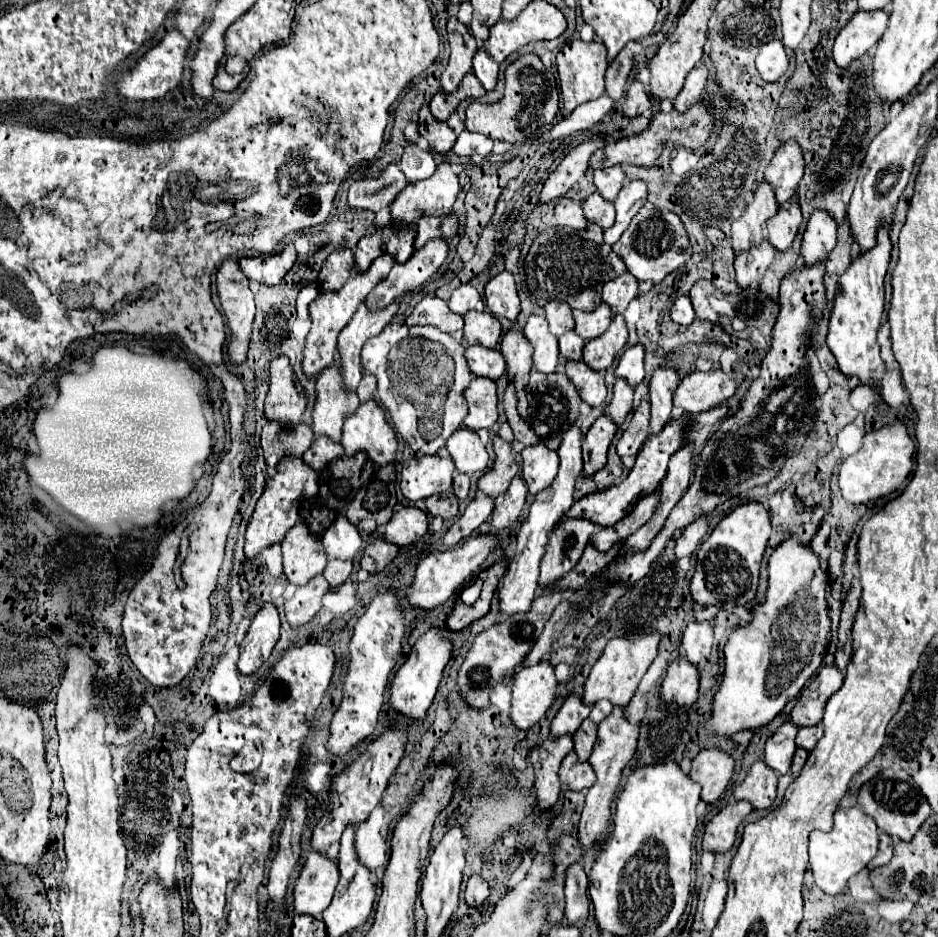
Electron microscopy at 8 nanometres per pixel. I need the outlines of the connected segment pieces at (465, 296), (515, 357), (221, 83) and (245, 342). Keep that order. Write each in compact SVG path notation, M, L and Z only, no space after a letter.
M465 284L465 286L459 286L453 294L451 294L451 298L449 298L449 308L455 312L455 314L465 314L465 312L469 312L469 310L473 310L477 304L481 302L481 296L479 296L479 292L473 288L473 286L469 286L469 284Z
M515 322L511 330L505 332L501 340L501 352L507 360L507 372L509 380L517 386L517 396L519 396L519 414L525 418L527 416L527 398L525 398L525 386L529 378L529 370L533 366L531 362L531 342L523 334L523 328Z
M221 66L219 74L217 74L217 78L215 78L215 88L225 90L225 92L231 92L231 90L237 88L237 84L239 84L243 78L245 78L243 74L229 74L229 72L225 70L225 66Z
M235 260L223 262L223 266L217 272L217 294L221 302L221 310L227 318L229 326L229 342L227 342L227 360L229 364L243 364L247 360L247 350L249 350L249 340L251 340L251 328L255 320L255 302L253 302L253 292L249 290L249 280L243 276L239 270L239 264Z

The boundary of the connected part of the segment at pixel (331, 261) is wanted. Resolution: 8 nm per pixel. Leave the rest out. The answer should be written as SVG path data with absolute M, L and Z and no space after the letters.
M341 248L337 252L333 252L321 272L319 272L319 292L327 292L327 290L339 290L351 276L353 272L353 252L349 248Z

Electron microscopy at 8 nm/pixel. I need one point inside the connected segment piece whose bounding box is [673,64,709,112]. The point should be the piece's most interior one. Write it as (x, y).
(695, 83)

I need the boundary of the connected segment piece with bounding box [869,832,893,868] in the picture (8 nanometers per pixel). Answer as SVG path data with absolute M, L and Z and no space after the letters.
M881 834L881 846L879 846L879 852L877 856L871 860L871 866L869 868L875 868L875 866L881 866L881 864L887 864L891 860L891 854L893 854L893 838L889 834Z

